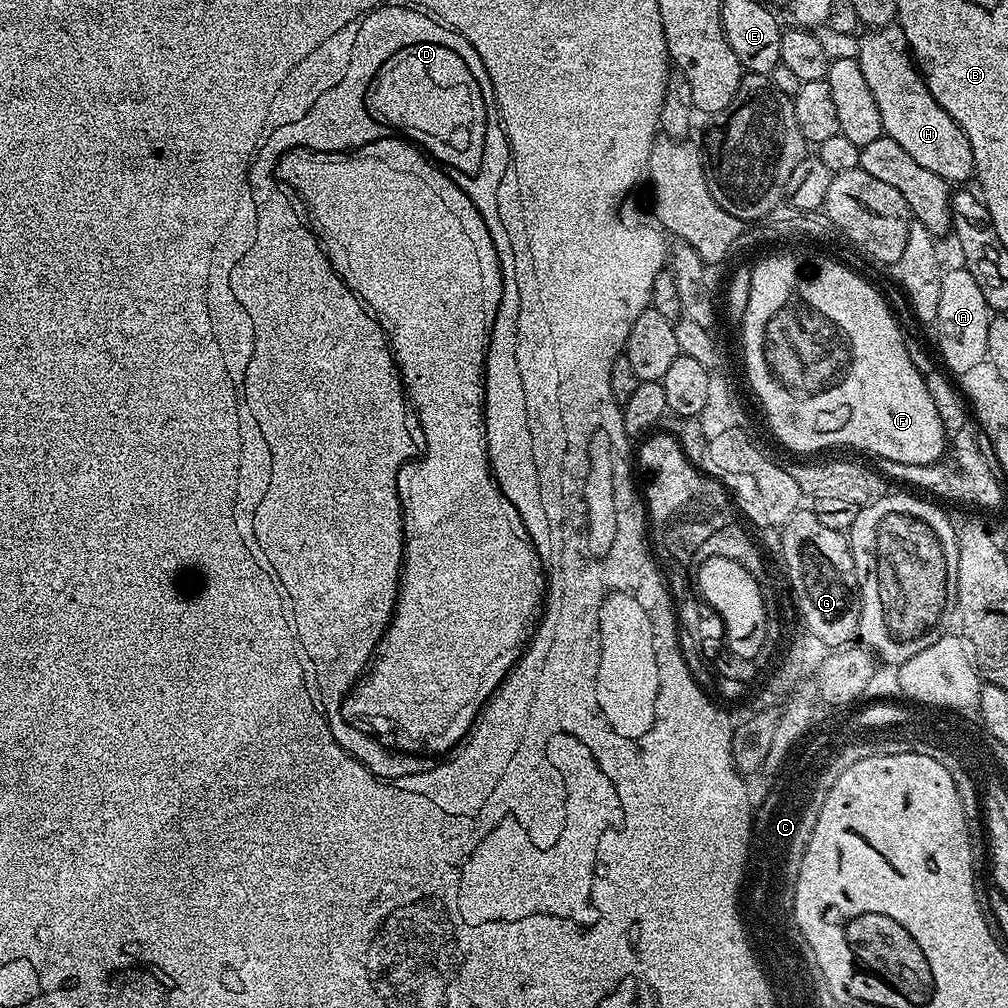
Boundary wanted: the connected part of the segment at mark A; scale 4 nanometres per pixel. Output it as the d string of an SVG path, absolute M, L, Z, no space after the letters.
M963 266L949 267L942 278L942 294L938 297L938 314L934 325L936 344L940 347L939 359L949 373L972 374L979 369L976 367L980 363L985 363L992 318L986 297L978 287L978 282L974 282L974 274L970 274Z

